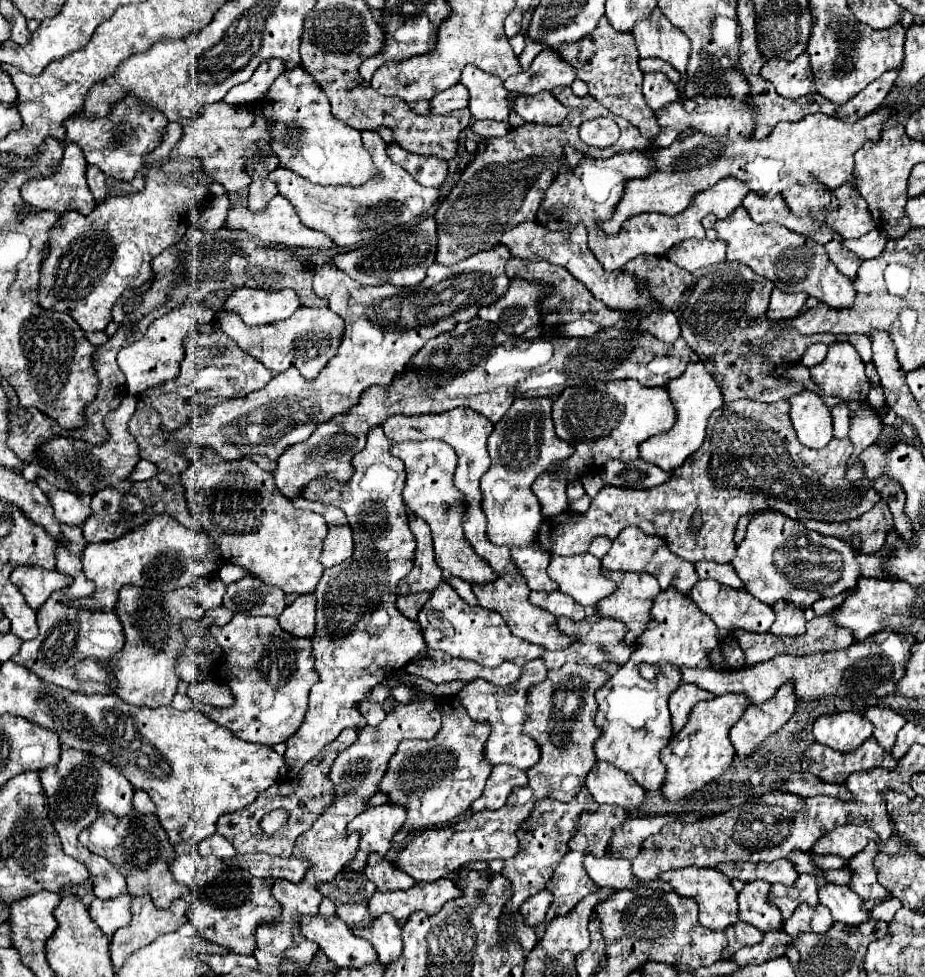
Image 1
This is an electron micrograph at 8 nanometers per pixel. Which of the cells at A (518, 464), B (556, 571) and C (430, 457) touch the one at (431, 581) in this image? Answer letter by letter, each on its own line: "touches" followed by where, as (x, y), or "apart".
A: apart
B: apart
C: touches (431, 540)

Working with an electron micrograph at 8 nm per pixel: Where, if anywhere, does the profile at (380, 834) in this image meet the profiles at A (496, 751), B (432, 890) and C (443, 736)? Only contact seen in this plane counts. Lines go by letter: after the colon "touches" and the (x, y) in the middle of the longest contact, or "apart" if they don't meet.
A: apart
B: apart
C: touches (402, 808)

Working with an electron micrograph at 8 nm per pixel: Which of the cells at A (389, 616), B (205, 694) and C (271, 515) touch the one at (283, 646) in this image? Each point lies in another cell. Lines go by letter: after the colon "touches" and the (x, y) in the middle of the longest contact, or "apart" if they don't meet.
A: touches (309, 691)
B: touches (224, 705)
C: apart

